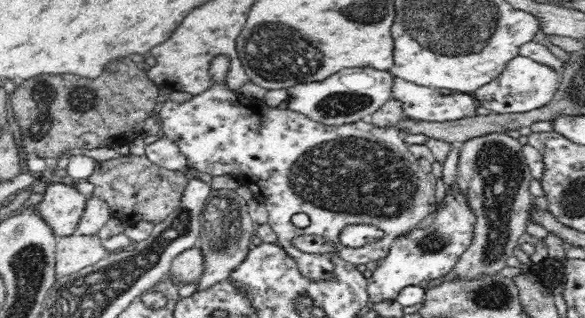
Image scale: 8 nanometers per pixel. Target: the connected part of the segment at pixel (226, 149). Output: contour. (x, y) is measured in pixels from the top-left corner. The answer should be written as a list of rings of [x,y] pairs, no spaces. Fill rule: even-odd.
[[[225,55],[216,56],[210,62],[210,75],[212,78],[211,88],[205,90],[205,92],[199,93],[192,97],[189,101],[179,103],[175,101],[171,101],[168,99],[164,103],[158,106],[156,114],[162,120],[161,125],[161,135],[167,137],[167,139],[171,140],[178,148],[181,150],[181,155],[185,157],[186,164],[189,167],[197,169],[205,174],[209,174],[212,177],[214,176],[223,176],[223,175],[231,175],[231,177],[235,178],[240,185],[248,185],[251,186],[252,192],[254,194],[254,199],[258,199],[262,202],[265,207],[267,207],[267,211],[269,211],[269,225],[274,230],[277,235],[277,241],[275,242],[277,245],[281,245],[295,261],[297,261],[297,267],[299,267],[299,271],[302,272],[302,276],[309,278],[310,280],[314,280],[314,282],[321,282],[321,280],[333,280],[333,278],[328,278],[329,275],[333,273],[334,264],[331,262],[331,255],[329,253],[326,254],[309,254],[302,252],[301,250],[295,248],[293,245],[293,238],[297,238],[297,236],[303,236],[303,234],[315,234],[315,236],[321,236],[328,242],[334,244],[336,250],[336,256],[345,260],[345,262],[349,262],[354,265],[358,264],[367,264],[371,262],[371,260],[381,260],[388,255],[393,244],[394,238],[401,236],[403,233],[409,232],[415,225],[421,224],[431,212],[434,211],[436,200],[435,200],[435,190],[436,190],[436,177],[432,172],[432,159],[419,159],[416,158],[408,148],[408,144],[403,140],[402,135],[399,132],[399,129],[395,127],[377,127],[375,124],[368,121],[368,119],[358,120],[354,123],[342,124],[336,127],[335,125],[327,125],[323,123],[319,123],[319,121],[314,121],[311,117],[305,116],[303,113],[295,112],[291,109],[281,109],[279,107],[271,107],[265,104],[263,99],[252,99],[249,97],[240,96],[238,92],[229,89],[227,87],[227,74],[229,74],[229,57]],[[303,213],[306,214],[309,219],[311,219],[311,224],[305,228],[298,228],[293,225],[291,222],[292,216],[295,214]],[[351,224],[371,224],[373,226],[379,227],[385,238],[381,237],[381,246],[379,246],[379,250],[367,250],[367,248],[353,248],[346,247],[340,243],[340,234],[345,226],[349,226]]]

